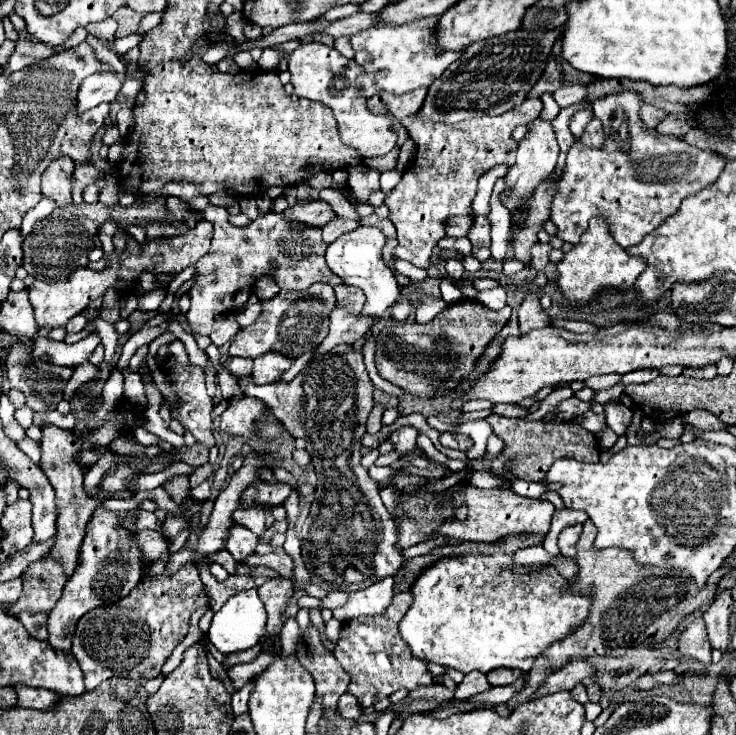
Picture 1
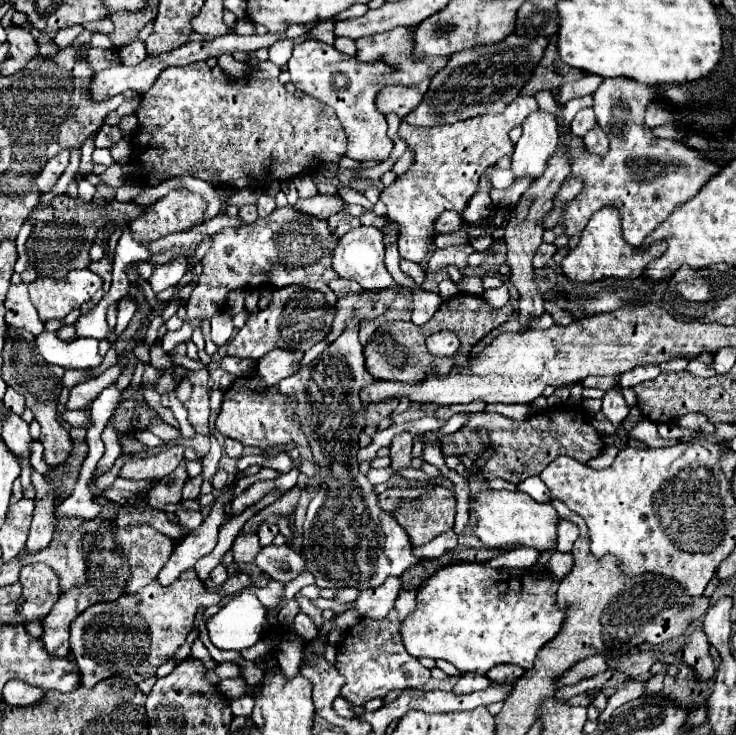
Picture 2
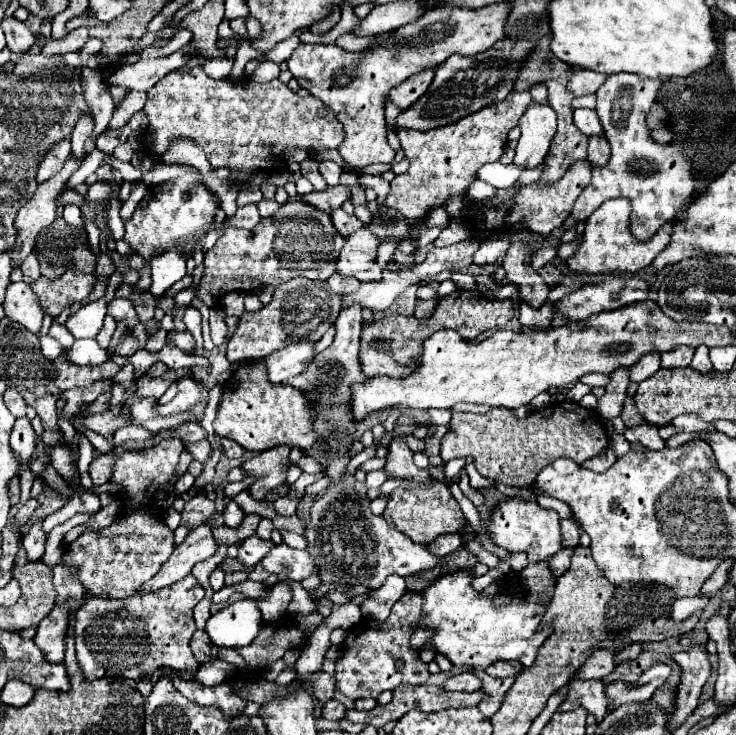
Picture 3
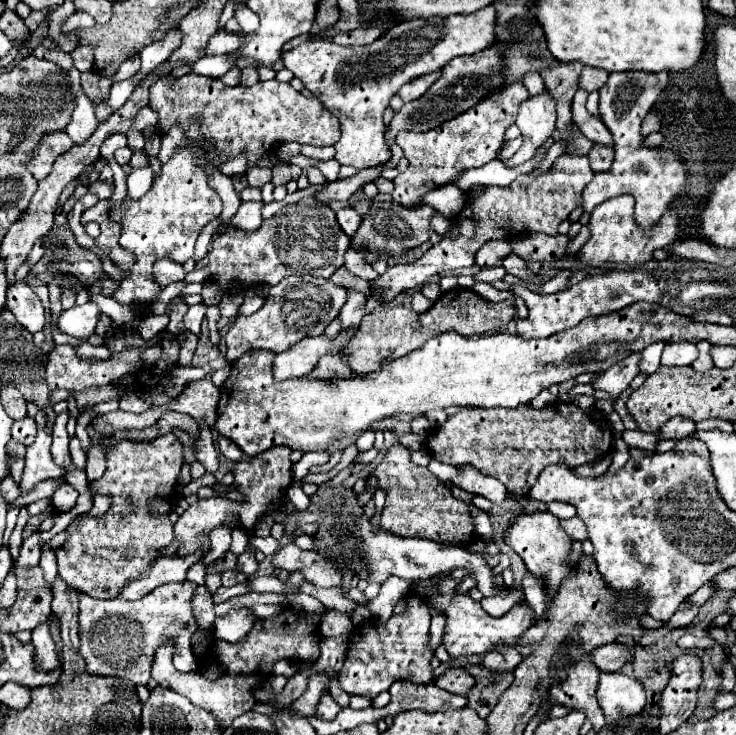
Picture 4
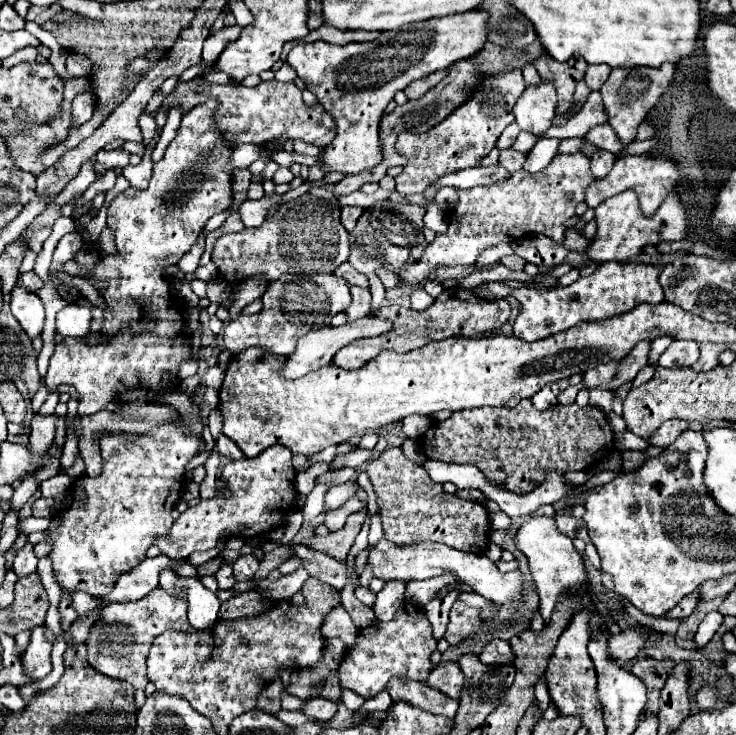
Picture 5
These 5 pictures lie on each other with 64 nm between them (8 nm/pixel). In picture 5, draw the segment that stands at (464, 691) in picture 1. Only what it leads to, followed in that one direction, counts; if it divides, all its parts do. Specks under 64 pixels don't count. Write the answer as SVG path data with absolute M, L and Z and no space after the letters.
M440 662L432 666L432 672L428 672L426 682L436 690L446 692L446 696L452 696L454 700L458 700L460 696L458 692L464 684L464 674L456 662Z

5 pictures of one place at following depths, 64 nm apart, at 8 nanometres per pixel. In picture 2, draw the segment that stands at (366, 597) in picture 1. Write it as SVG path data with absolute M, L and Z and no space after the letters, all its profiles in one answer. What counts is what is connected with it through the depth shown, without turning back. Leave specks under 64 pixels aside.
M392 576L380 588L362 590L354 602L354 608L366 618L382 620L394 608L394 602L396 602L396 596L400 594L400 590L402 590L402 580Z

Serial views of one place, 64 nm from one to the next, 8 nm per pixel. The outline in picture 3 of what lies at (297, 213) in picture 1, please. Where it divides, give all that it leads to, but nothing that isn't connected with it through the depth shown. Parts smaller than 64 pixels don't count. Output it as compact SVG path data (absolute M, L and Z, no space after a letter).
M338 184L338 186L328 186L326 190L322 192L310 192L306 194L302 200L306 200L308 204L316 206L318 210L322 212L334 212L336 208L342 206L342 202L350 200L350 186L344 186L344 184Z

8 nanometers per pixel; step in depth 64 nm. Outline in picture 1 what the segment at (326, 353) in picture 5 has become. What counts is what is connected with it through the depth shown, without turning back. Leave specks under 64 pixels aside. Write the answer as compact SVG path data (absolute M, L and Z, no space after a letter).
M268 352L254 360L252 378L256 384L276 382L282 376L282 372L286 372L292 366L292 362L294 358L284 358L280 352Z

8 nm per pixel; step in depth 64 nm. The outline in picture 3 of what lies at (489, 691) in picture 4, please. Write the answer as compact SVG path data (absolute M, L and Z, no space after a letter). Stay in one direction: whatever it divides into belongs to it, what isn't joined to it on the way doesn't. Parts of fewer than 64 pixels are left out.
M474 670L474 674L480 678L482 682L482 692L488 692L488 700L484 700L484 704L478 704L480 712L490 718L498 708L500 708L500 702L504 698L504 692L512 686L514 678L492 678L488 676L486 672L480 672L480 670Z

